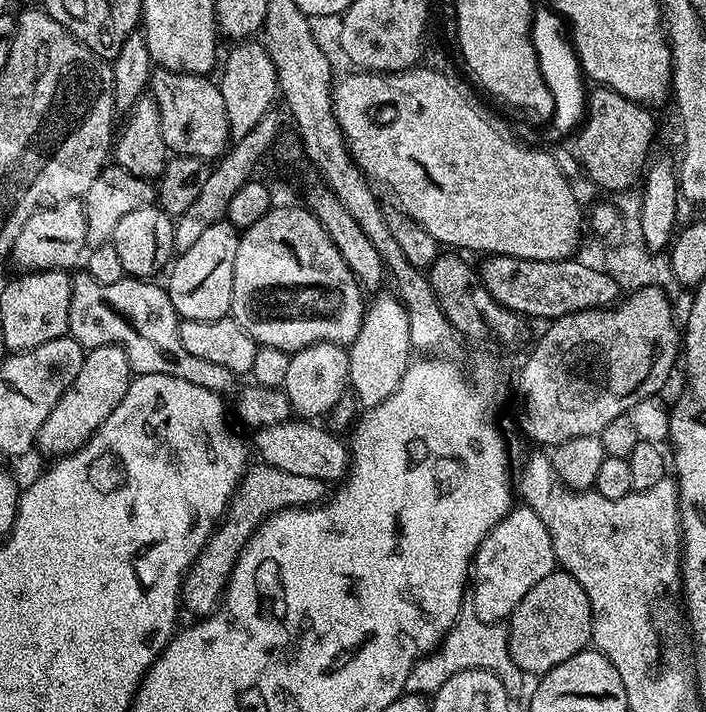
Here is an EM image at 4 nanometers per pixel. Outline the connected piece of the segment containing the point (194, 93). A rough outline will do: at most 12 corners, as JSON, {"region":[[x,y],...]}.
{"region":[[157,67],[150,96],[169,153],[219,161],[226,102],[208,76]]}

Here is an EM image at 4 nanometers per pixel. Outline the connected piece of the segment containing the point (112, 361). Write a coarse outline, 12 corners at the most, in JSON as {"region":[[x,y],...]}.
{"region":[[122,346],[91,349],[42,422],[38,448],[78,451],[134,373]]}

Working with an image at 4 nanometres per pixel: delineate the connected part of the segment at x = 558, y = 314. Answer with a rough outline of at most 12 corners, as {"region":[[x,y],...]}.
{"region":[[489,255],[481,282],[521,318],[607,308],[622,291],[580,258]]}

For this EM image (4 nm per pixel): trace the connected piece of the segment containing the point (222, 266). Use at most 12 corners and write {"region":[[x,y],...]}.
{"region":[[233,224],[209,226],[175,257],[166,287],[177,316],[231,313]]}

